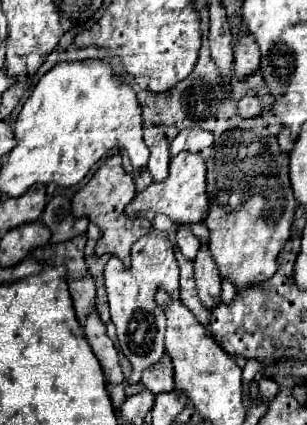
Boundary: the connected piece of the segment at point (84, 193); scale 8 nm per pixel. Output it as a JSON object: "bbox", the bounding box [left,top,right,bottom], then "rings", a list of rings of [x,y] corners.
{"bbox":[72,155,136,255],"rings":[[[112,155],[98,167],[92,179],[74,195],[72,199],[72,215],[76,219],[86,217],[100,227],[100,239],[96,243],[96,255],[112,253],[114,247],[122,243],[122,237],[132,229],[132,219],[124,215],[124,207],[134,199],[136,189],[132,177],[120,169],[120,155]]]}

